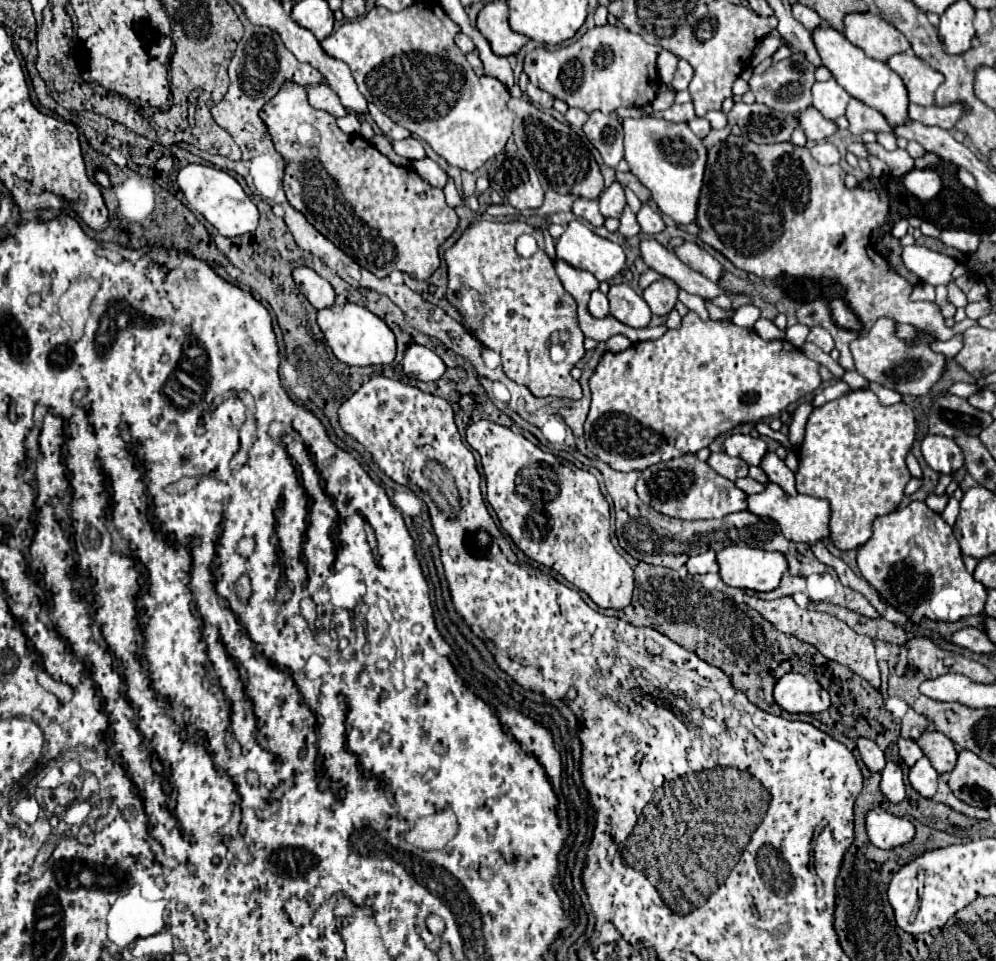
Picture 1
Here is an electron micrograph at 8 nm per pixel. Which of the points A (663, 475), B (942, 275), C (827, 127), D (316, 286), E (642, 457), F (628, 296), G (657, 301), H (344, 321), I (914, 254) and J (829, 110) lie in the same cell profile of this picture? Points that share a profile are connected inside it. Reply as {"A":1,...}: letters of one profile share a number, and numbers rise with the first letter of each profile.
{"A":1,"B":2,"C":3,"D":4,"E":5,"F":6,"G":7,"H":8,"I":2,"J":9}

